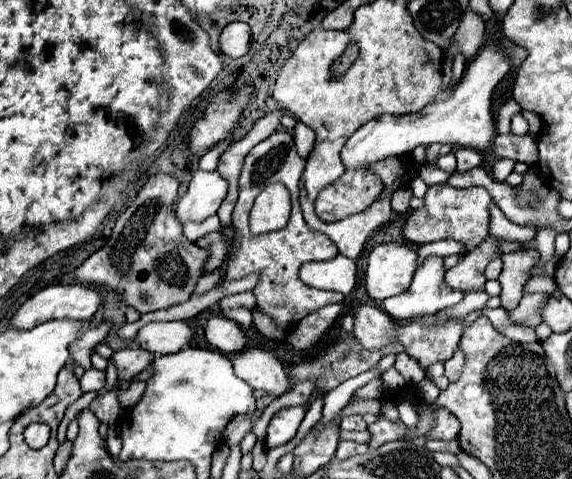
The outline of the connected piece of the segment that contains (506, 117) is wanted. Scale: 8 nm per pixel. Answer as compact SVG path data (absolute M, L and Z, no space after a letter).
M506 99L506 101L500 105L500 109L498 109L498 123L496 123L498 133L510 131L510 117L516 115L516 113L520 113L520 111L522 111L522 107L520 107L514 99Z

